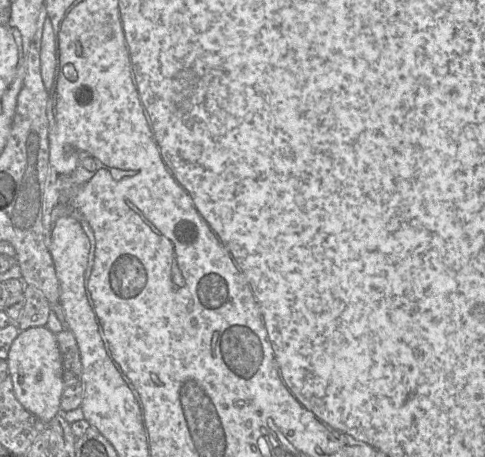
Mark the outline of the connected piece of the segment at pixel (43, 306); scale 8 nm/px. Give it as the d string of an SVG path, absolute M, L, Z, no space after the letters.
M32 286L24 288L25 306L23 312L16 323L20 331L31 327L46 327L49 314L51 312L51 304Z

